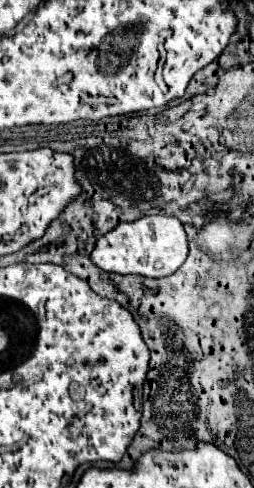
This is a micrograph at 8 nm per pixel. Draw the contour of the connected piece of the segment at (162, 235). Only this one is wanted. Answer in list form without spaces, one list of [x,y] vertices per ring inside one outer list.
[[[153,215],[133,223],[119,223],[113,231],[99,237],[91,253],[91,261],[101,271],[159,279],[175,273],[187,259],[187,253],[189,247],[187,247],[187,235],[183,231],[183,225],[175,217]]]

